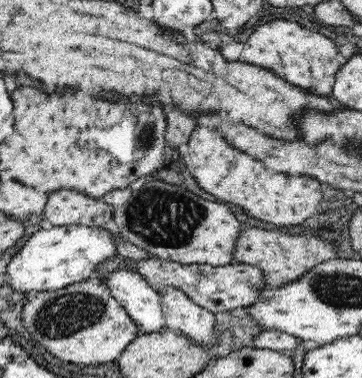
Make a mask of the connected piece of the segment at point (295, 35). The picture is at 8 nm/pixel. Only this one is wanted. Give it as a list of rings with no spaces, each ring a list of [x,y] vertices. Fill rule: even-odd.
[[[276,19],[266,25],[260,25],[244,44],[240,61],[252,63],[264,69],[274,71],[282,79],[300,89],[312,91],[316,95],[331,95],[336,74],[341,68],[336,60],[338,50],[333,41],[322,33],[314,33],[294,21]]]

